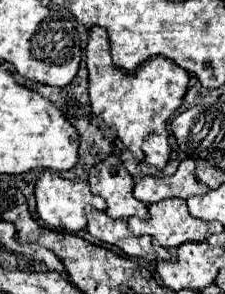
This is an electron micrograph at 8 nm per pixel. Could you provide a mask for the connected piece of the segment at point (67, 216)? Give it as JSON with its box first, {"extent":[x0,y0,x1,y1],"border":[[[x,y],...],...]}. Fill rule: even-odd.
{"extent":[35,171,107,233],"border":[[[43,171],[39,175],[37,187],[35,187],[35,199],[37,199],[37,213],[45,221],[45,225],[53,231],[63,231],[63,233],[75,233],[75,231],[87,229],[87,217],[85,217],[87,205],[95,205],[95,209],[103,209],[103,211],[107,207],[101,197],[95,197],[89,191],[89,183],[69,181],[51,171]]]}

